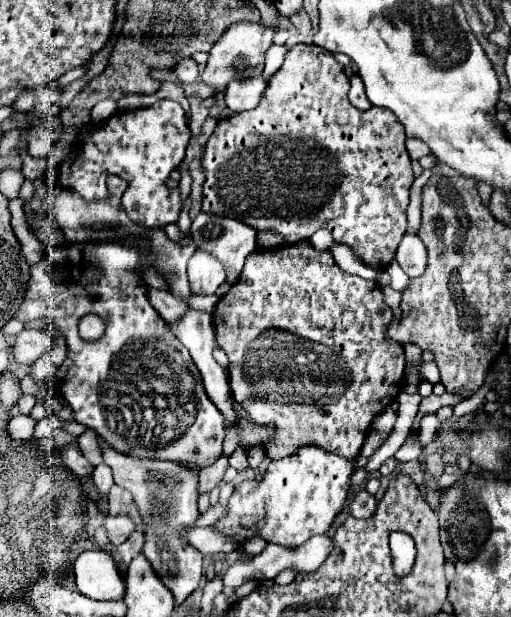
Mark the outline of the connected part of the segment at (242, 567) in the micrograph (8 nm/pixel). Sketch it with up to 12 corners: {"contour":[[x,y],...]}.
{"contour":[[315,535],[287,549],[269,543],[251,561],[235,563],[227,587],[275,579],[281,571],[317,571],[333,551],[333,537]]}

